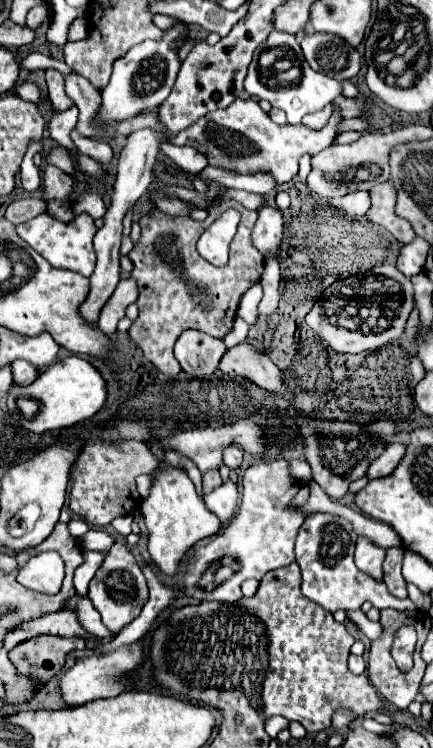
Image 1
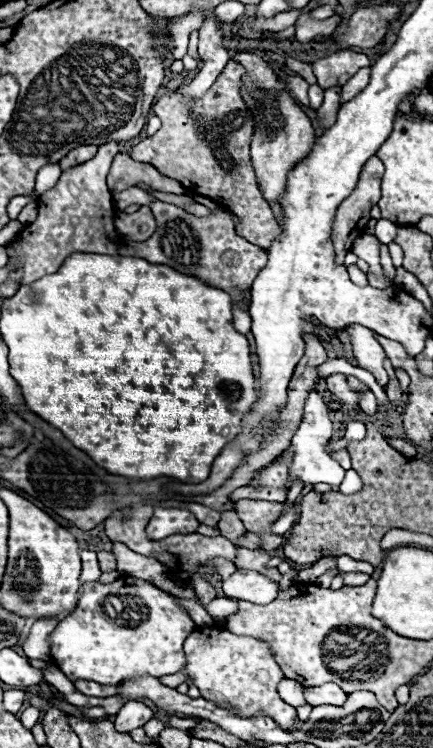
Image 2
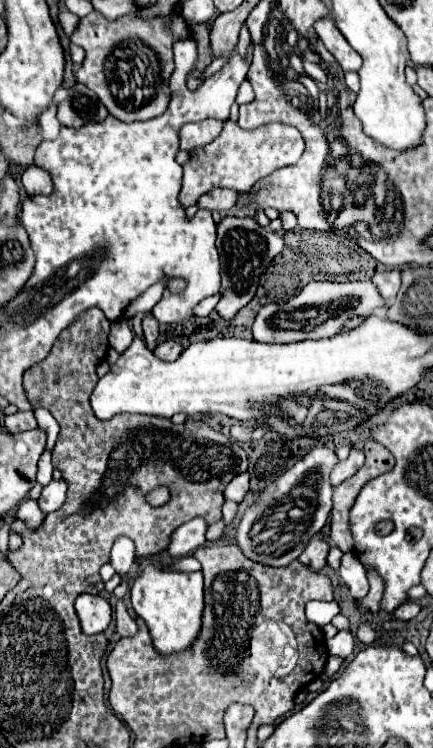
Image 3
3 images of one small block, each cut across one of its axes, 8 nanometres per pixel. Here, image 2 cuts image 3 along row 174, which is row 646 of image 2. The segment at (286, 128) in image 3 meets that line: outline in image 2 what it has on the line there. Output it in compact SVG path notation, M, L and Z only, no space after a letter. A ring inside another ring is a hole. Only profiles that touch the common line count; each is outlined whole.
M200 626L186 638L184 652L186 652L184 672L194 680L202 698L244 716L264 712L272 716L280 728L294 730L296 708L282 702L276 692L276 686L284 678L284 674L276 664L274 656L270 654L266 642L250 636L236 636L228 630Z

